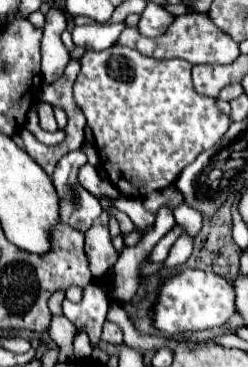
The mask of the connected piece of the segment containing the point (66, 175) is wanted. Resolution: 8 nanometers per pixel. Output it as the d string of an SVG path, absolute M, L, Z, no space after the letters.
M75 149L57 163L53 173L53 185L61 197L61 221L81 233L85 233L103 211L99 201L77 181L77 169L85 163L87 155L83 149Z

